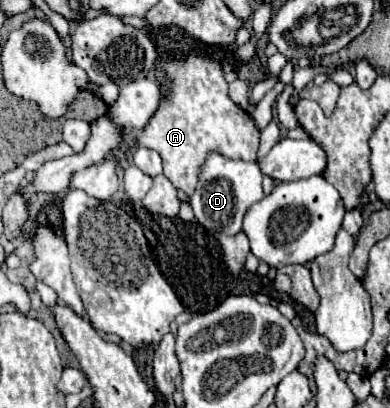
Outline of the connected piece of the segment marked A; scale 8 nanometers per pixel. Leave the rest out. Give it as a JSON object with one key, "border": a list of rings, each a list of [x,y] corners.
{"border":[[[196,54],[196,58],[168,60],[164,70],[172,78],[174,88],[170,94],[162,94],[162,104],[142,130],[138,142],[140,146],[152,148],[162,156],[164,174],[176,188],[180,188],[186,196],[194,192],[200,164],[212,150],[228,158],[256,160],[260,134],[248,112],[238,108],[228,98],[228,84],[224,80],[222,66],[216,60]]]}

